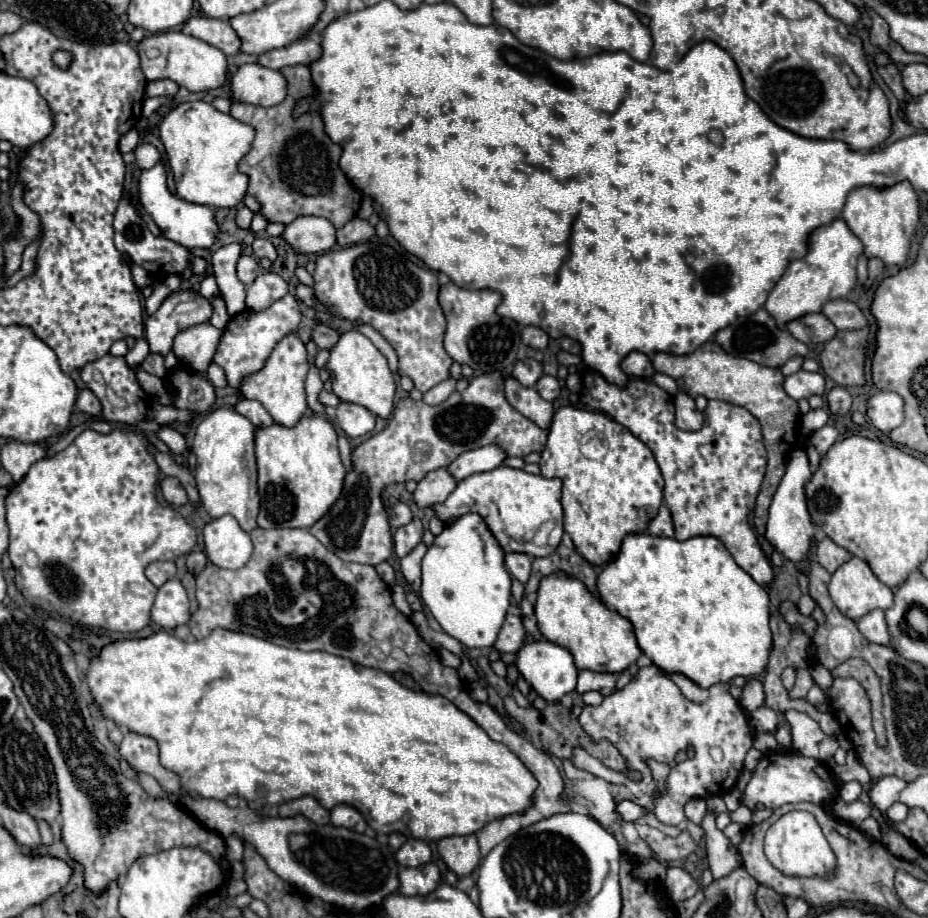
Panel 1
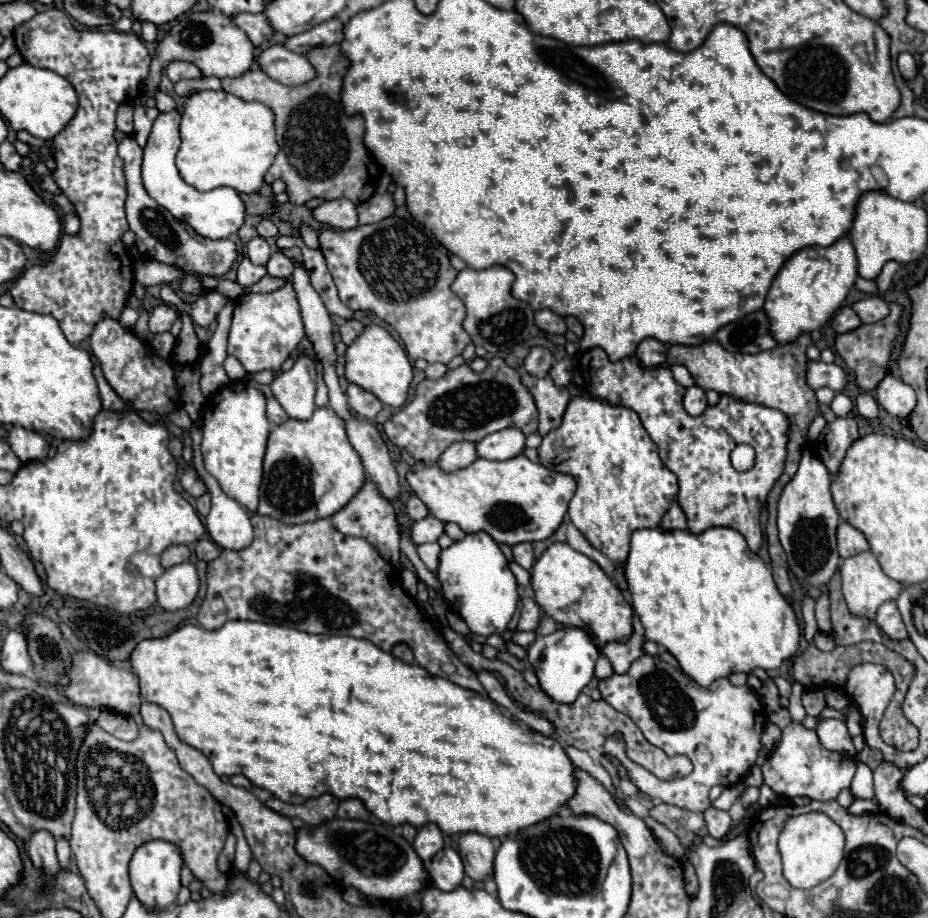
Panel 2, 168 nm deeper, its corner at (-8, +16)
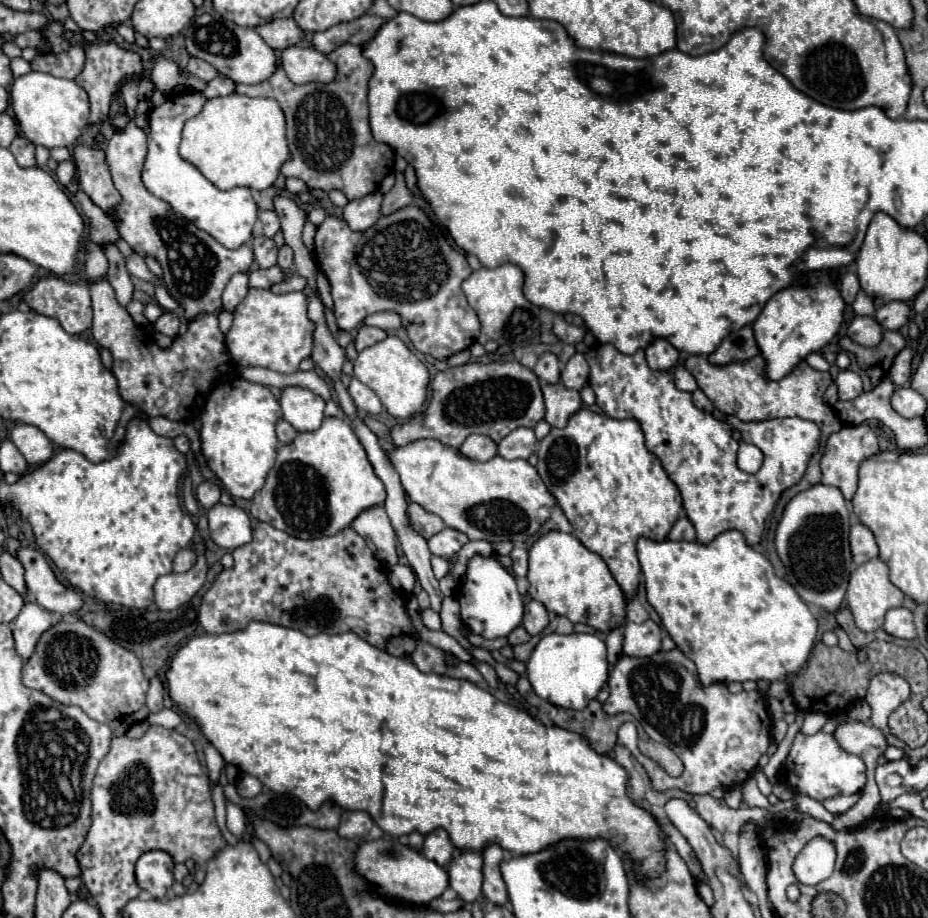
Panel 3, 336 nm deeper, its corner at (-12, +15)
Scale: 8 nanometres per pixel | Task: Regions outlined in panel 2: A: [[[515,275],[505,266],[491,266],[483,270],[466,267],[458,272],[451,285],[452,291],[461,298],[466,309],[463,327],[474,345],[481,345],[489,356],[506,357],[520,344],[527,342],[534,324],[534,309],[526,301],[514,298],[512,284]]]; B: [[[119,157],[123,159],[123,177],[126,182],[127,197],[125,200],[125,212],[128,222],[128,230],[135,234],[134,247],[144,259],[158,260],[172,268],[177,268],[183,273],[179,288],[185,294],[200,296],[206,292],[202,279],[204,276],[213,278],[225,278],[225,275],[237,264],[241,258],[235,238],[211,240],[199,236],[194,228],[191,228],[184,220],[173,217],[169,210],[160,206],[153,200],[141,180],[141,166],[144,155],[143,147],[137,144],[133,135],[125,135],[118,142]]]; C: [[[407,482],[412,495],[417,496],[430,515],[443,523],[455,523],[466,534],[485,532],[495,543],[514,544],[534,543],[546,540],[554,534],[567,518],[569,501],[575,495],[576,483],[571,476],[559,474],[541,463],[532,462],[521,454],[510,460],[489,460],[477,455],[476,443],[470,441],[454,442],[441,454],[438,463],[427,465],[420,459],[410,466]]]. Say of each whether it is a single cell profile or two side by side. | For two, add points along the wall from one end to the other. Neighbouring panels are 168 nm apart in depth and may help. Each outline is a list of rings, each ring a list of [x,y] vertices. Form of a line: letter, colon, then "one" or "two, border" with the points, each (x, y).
A: one
B: one
C: two, border (479, 458), (466, 467), (450, 472), (443, 470), (438, 463)

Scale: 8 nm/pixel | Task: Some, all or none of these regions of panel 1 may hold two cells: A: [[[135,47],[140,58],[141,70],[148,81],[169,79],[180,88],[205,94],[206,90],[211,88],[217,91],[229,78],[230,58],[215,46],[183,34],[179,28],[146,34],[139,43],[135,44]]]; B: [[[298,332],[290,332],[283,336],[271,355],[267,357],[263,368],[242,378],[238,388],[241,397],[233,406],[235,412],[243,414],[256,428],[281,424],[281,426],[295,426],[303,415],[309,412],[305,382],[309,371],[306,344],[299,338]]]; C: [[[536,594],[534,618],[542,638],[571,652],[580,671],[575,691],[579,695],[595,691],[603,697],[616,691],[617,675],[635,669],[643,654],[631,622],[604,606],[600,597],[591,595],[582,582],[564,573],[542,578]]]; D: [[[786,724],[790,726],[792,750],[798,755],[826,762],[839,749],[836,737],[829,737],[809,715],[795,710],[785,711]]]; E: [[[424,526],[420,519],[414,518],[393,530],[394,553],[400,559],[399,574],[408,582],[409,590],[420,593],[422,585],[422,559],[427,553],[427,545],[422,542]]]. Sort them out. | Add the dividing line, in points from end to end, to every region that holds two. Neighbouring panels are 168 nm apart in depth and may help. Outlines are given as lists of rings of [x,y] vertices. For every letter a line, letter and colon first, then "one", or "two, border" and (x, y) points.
A: one
B: two, border (241, 396), (256, 399), (266, 409), (274, 422)
C: two, border (579, 670), (590, 669), (616, 675)
D: one
E: two, border (420, 541), (404, 556), (399, 558)

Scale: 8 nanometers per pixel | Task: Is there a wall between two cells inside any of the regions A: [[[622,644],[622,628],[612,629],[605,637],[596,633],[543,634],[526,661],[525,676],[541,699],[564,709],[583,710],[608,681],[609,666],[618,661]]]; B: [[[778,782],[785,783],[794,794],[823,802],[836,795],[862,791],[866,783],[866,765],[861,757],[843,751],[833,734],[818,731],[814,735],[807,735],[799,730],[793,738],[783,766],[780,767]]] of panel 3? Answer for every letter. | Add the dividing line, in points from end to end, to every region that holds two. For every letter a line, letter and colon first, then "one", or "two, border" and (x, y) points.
A: two, border (604, 637), (605, 657), (609, 665)
B: one

